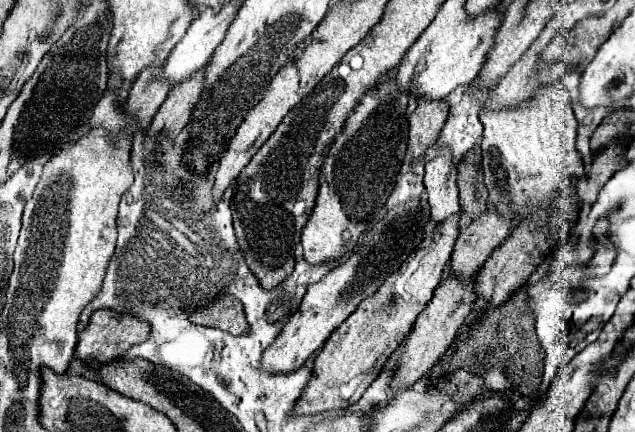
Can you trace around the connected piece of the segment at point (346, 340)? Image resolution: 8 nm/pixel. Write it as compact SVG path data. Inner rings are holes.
M446 219L440 227L436 227L432 237L426 239L372 297L364 299L364 303L360 303L360 307L336 331L332 331L328 341L314 357L312 377L294 405L294 415L316 415L324 411L348 409L362 397L370 383L380 375L390 355L408 337L418 315L434 297L434 289L442 281L458 235L458 221L460 219Z

